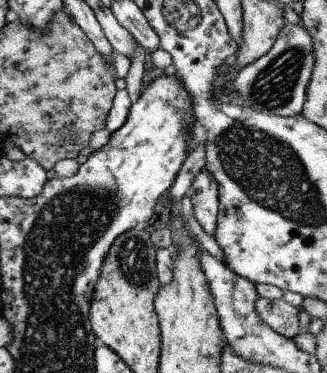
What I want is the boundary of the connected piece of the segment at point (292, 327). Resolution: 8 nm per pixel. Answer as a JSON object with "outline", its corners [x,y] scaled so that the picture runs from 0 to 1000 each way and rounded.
{"outline":[[[792,799],[783,807],[783,831],[792,850],[817,863],[817,871],[881,906],[899,906],[920,890],[914,874],[914,823],[884,815],[865,802],[826,804]]]}

